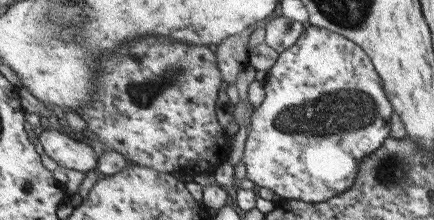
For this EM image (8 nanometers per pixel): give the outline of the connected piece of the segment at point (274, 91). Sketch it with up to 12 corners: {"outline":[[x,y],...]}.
{"outline":[[311,25],[263,82],[242,163],[282,200],[347,192],[395,111]]}

